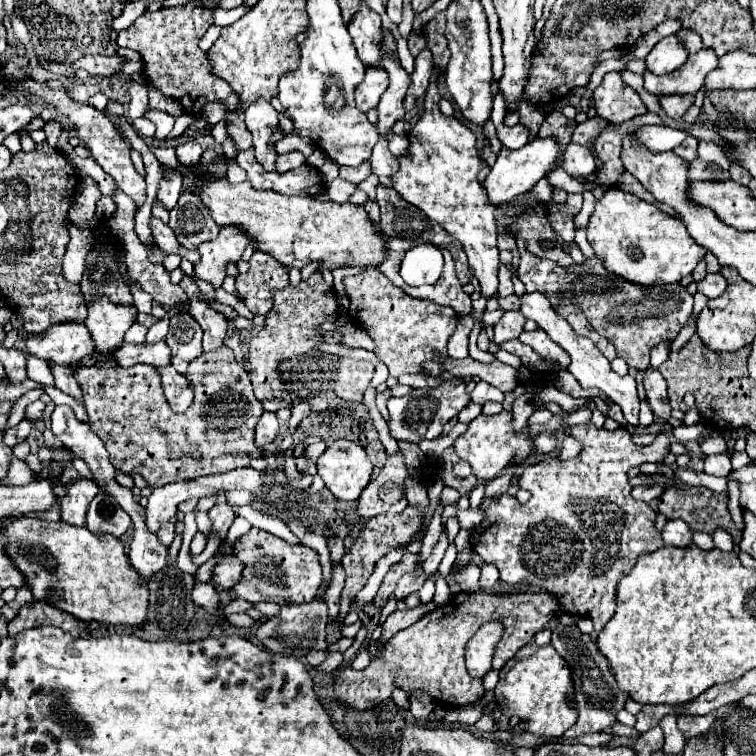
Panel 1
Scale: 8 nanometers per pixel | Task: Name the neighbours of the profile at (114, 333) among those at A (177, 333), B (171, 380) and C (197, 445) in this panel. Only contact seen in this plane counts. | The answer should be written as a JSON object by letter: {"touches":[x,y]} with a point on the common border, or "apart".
{"A":"apart","B":"apart","C":{"touches":[98,368]}}

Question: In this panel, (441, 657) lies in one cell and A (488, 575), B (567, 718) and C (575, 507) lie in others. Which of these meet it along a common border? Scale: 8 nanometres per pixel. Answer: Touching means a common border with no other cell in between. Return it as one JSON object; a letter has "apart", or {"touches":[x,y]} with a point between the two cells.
{"A":{"touches":[487,589]},"B":{"touches":[515,653]},"C":{"touches":[550,593]}}

